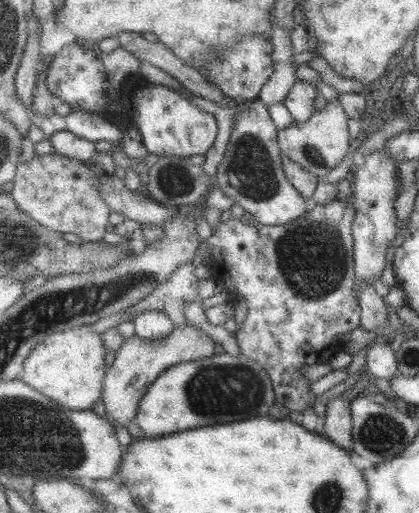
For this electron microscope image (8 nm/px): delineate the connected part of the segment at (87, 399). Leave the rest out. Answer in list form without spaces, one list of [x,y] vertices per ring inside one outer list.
[[[90,324],[52,335],[39,343],[25,361],[21,378],[61,405],[72,410],[93,410],[104,394],[104,379],[108,374],[103,334],[91,330]]]

